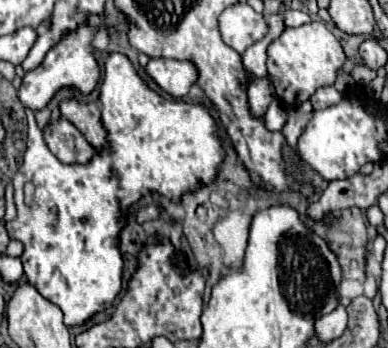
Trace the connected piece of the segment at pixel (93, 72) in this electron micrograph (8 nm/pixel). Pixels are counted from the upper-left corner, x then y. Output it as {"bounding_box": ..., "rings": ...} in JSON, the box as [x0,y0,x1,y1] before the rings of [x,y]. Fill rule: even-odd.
{"bounding_box":[17,16,103,112],"rings":[[[89,16],[89,20],[77,28],[77,32],[67,34],[55,48],[51,48],[45,56],[45,60],[41,62],[41,66],[37,66],[35,70],[27,72],[23,78],[21,88],[17,90],[19,100],[25,108],[37,112],[41,108],[47,106],[47,102],[53,98],[53,94],[63,88],[63,86],[73,86],[79,88],[83,94],[89,94],[97,82],[99,82],[99,66],[97,60],[93,56],[93,48],[91,48],[91,38],[97,26],[101,26],[103,16]]]}

